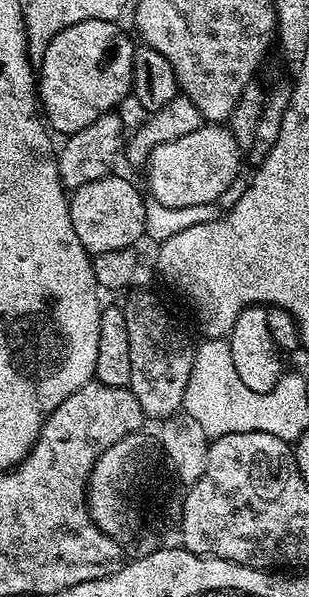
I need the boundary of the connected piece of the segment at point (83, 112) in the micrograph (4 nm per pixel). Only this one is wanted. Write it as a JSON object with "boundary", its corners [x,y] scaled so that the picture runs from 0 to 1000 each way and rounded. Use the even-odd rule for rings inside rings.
{"boundary":[[[265,34],[262,39],[233,40],[175,60],[159,72],[159,80],[123,107],[123,171],[136,179],[136,191],[152,209],[184,226],[194,223],[197,228],[217,228],[278,214],[278,208],[304,208],[304,201],[317,201],[317,194],[366,189],[379,183],[375,176],[401,162],[427,157],[427,129],[440,119],[434,87],[443,72],[424,70],[411,54],[388,44],[395,42],[372,35]]]}

